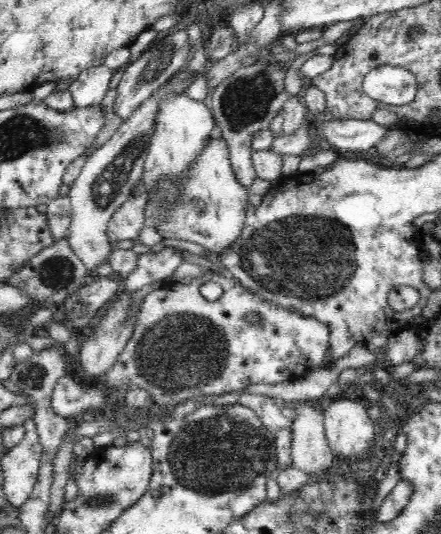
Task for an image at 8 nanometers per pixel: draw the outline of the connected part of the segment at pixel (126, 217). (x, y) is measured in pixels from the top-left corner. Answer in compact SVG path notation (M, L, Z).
M132 192L128 200L114 212L107 226L107 235L110 240L136 239L138 232L145 225L144 204L148 201L148 193Z

